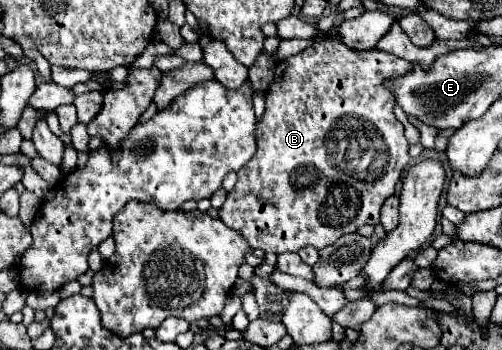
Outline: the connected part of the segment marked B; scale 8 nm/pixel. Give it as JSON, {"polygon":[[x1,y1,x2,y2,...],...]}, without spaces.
{"polygon":[[324,40,320,44,312,44,308,46,304,52,290,56,286,60,280,60,276,64,276,78,272,82,272,86,266,92,266,112,264,118,256,124,256,144,258,144,258,152,256,156,238,170,238,182,236,186,228,192,226,202,220,208,220,220,224,220,230,228,238,230,252,248,262,248,264,252,298,252,302,246,316,246,318,250,336,242,342,234,348,232,356,232,360,226,364,224,378,224,380,220,380,206,384,204,384,200,388,196,394,194,396,182,400,180,400,172,404,170,404,166,410,162,410,154,408,154,408,142,404,138,404,126,402,122,396,120,394,116,394,98,390,90,384,90,384,86,380,86,380,82,384,82,386,78,398,78,400,74,406,74,410,70,410,62,404,58,398,58,394,54,388,52,380,52,380,50,354,50,348,48,342,42,336,40]]}

